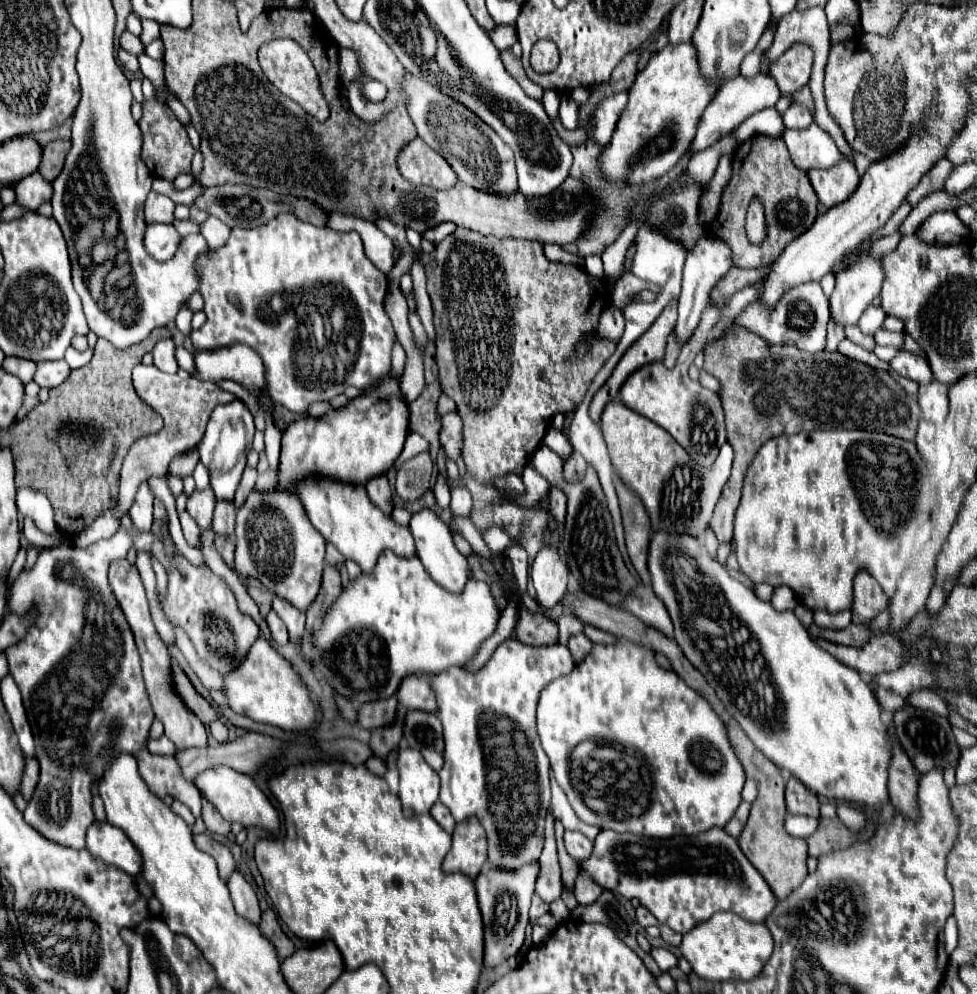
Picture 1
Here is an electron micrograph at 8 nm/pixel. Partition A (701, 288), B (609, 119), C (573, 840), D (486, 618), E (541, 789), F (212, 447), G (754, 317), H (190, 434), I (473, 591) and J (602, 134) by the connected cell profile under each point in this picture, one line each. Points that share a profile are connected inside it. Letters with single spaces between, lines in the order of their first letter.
A
B J
C
D I
E
F
G
H

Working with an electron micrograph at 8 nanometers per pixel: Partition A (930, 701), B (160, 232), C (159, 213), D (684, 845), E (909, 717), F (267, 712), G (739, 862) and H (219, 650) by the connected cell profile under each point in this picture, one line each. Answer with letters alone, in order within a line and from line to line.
A
B
C
D G
E
F
H

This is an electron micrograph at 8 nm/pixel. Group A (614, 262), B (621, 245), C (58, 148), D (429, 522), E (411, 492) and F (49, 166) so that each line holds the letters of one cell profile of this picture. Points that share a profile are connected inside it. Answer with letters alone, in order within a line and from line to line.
A B
C F
D
E

